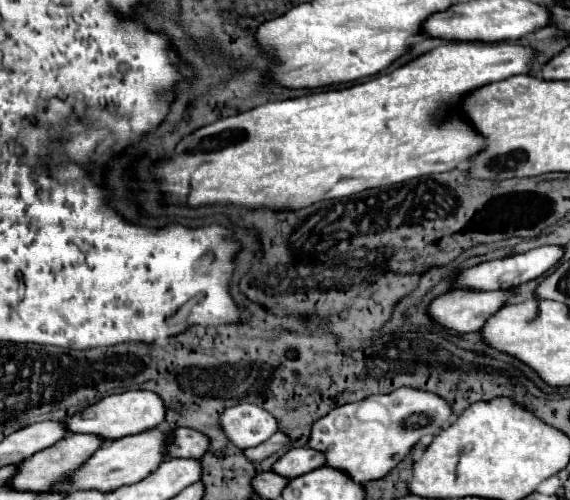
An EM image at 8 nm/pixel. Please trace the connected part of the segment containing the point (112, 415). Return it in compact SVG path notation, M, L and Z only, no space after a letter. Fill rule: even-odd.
M127 391L121 395L109 395L107 399L101 399L99 403L69 417L65 421L65 429L69 433L89 433L107 441L115 441L127 435L137 435L137 433L155 429L163 421L165 421L165 407L159 395L151 391Z

